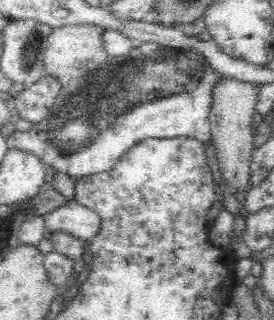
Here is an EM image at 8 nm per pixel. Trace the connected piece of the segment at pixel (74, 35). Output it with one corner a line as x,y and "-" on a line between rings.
74,24
53,28
48,38
49,45
44,51
43,64
46,77
52,76
65,83
99,68
110,57
102,40
105,30
103,26
95,24

